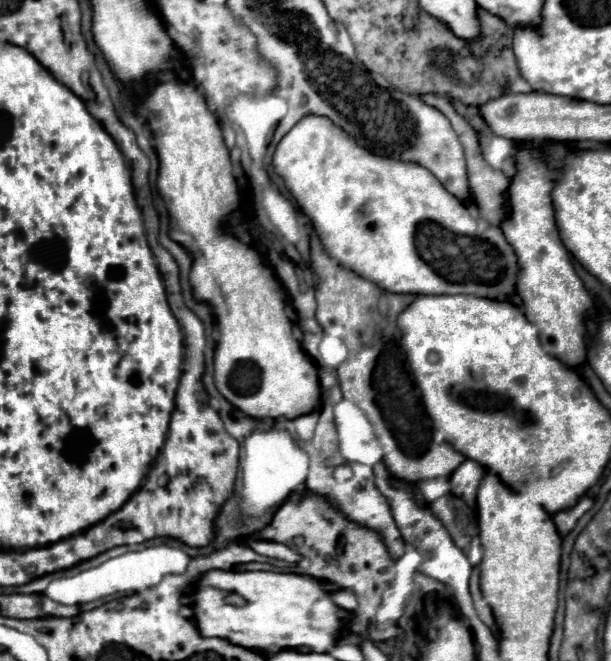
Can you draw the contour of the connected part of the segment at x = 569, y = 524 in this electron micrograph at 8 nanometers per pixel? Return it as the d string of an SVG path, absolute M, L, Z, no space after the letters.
M582 496L582 498L572 506L572 508L566 508L566 510L556 512L556 514L554 514L554 522L556 522L558 532L560 532L562 536L566 536L566 534L574 528L576 520L578 520L584 512L588 512L590 508L592 508L592 498Z

